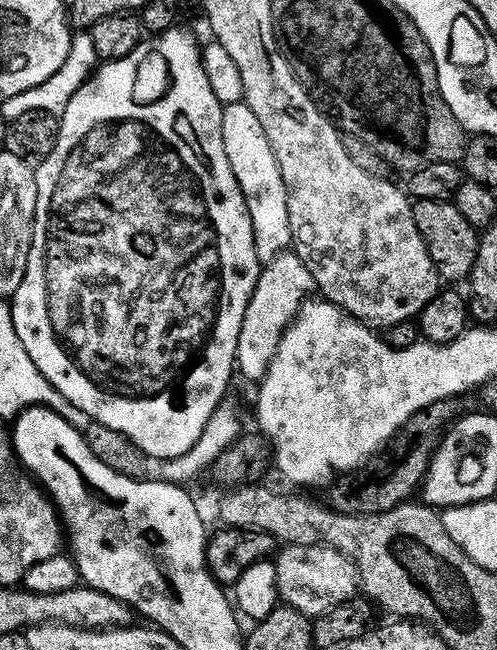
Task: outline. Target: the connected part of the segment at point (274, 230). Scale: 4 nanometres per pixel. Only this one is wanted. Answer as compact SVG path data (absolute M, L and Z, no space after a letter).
M243 102L226 104L222 107L222 146L226 150L226 158L230 158L230 170L234 170L234 178L238 178L238 186L242 190L242 198L246 198L246 210L250 214L250 226L254 234L254 250L261 262L268 262L279 252L288 252L292 243L290 230L290 214L286 210L286 186L282 182L282 170L278 170L278 162L274 158L274 150L270 150L270 138L266 138L266 130L258 123L254 110Z

